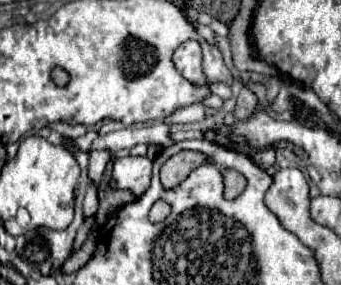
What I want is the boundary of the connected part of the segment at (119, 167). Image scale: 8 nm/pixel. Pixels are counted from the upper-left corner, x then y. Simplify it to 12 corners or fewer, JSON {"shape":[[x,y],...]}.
{"shape":[[148,157],[114,161],[110,187],[140,197],[152,175]]}

